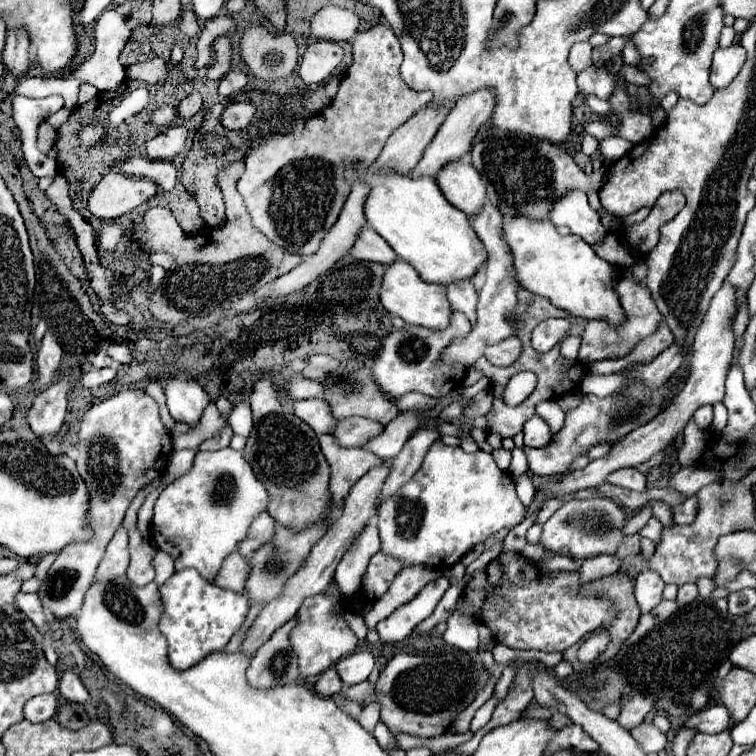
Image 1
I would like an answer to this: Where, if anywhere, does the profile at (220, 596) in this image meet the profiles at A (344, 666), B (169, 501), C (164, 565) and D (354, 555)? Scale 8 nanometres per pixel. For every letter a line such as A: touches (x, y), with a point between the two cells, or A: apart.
A: apart
B: touches (197, 572)
C: touches (167, 579)
D: apart

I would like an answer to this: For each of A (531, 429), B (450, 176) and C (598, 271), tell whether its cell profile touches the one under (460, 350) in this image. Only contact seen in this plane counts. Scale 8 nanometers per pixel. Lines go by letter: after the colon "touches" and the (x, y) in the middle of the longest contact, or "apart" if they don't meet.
A: apart
B: touches (480, 209)
C: touches (510, 251)

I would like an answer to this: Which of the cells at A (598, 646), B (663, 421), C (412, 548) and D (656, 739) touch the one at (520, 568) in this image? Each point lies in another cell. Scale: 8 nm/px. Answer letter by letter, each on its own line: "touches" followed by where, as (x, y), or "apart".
A: touches (592, 634)
B: touches (524, 555)
C: apart
D: apart

